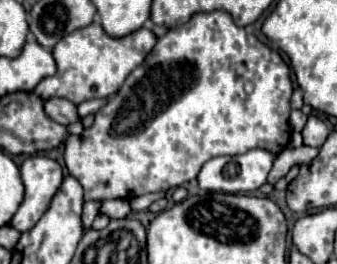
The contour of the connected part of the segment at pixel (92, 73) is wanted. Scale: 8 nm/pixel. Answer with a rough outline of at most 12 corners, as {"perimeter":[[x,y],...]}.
{"perimeter":[[92,23],[58,41],[34,93],[76,105],[118,93],[152,51],[146,27],[114,39]]}

